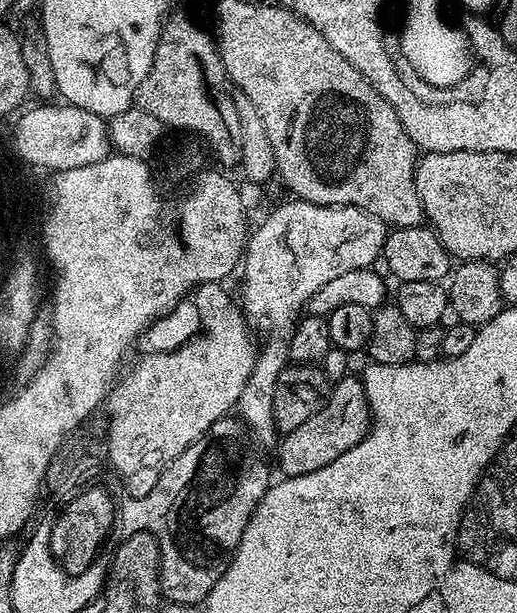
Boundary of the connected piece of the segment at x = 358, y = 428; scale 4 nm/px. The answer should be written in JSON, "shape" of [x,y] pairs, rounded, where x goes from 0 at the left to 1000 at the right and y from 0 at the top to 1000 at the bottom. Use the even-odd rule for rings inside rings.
{"shape":[[[673,610],[640,631],[631,659],[617,672],[603,675],[588,695],[573,695],[573,701],[551,706],[544,713],[538,731],[538,757],[545,762],[547,778],[578,777],[603,767],[619,767],[634,760],[634,754],[650,754],[658,741],[681,734],[716,705],[716,657],[698,618],[691,612]]]}

